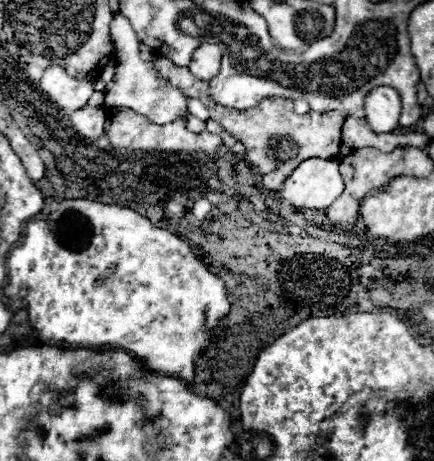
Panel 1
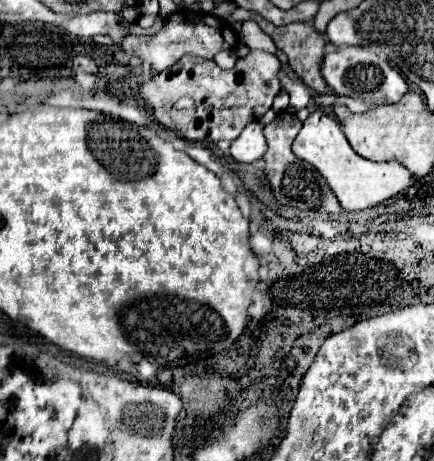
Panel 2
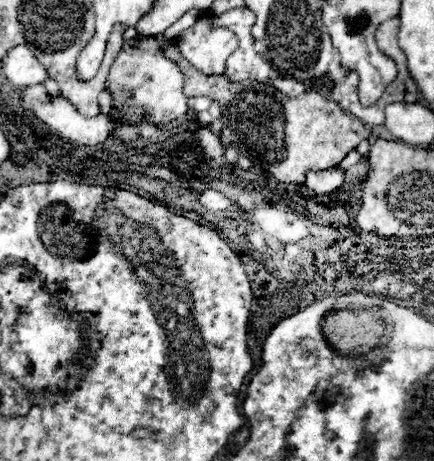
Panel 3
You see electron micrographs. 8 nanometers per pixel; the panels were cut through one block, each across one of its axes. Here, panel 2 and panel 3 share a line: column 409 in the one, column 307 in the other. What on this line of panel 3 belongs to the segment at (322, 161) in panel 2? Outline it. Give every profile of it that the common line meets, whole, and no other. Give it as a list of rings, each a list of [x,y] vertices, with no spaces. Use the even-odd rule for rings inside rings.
[[[330,168],[330,170],[310,170],[306,172],[306,188],[310,188],[316,194],[332,194],[344,184],[344,170],[342,168]]]

